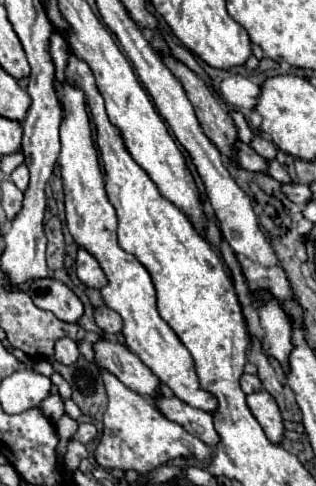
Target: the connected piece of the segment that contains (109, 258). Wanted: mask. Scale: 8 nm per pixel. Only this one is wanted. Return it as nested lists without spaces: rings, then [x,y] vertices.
[[[56,83],[56,93],[60,97],[62,107],[66,109],[66,115],[60,125],[60,139],[62,139],[62,151],[60,151],[60,167],[62,167],[62,181],[64,181],[64,195],[66,195],[66,211],[68,211],[68,231],[74,237],[74,241],[90,251],[102,271],[108,277],[108,285],[100,289],[104,303],[114,309],[122,319],[124,319],[124,339],[128,349],[132,349],[144,365],[148,365],[164,385],[168,385],[178,399],[184,403],[214,413],[218,409],[216,397],[200,387],[200,379],[196,375],[194,359],[190,351],[182,345],[180,337],[174,333],[174,329],[158,315],[156,309],[156,289],[152,283],[150,273],[146,267],[134,257],[128,255],[116,239],[116,209],[106,197],[104,189],[104,175],[100,171],[98,163],[98,153],[92,141],[92,131],[90,131],[90,121],[86,115],[86,103],[84,103],[84,93],[72,85],[60,87]]]

